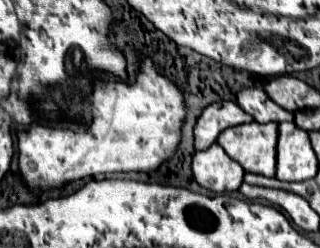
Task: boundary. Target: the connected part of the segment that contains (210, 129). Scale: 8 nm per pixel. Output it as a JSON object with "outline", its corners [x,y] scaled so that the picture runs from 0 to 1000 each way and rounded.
{"outline":[[[669,411],[644,427],[606,508],[606,605],[644,605],[675,573],[688,532],[769,492],[788,492],[788,468],[738,411]]]}

